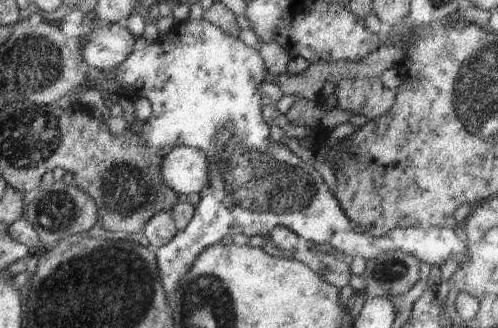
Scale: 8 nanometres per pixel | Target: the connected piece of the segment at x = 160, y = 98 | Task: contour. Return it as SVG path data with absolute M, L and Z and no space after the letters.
M191 18L187 22L176 24L169 34L159 35L155 42L150 44L147 44L144 36L138 36L135 52L125 64L109 72L92 70L89 76L88 83L93 87L96 80L103 77L115 79L119 83L118 86L123 84L123 91L133 101L138 98L151 100L154 113L141 134L141 138L147 141L147 146L166 153L178 146L199 147L209 158L210 186L203 188L201 200L196 206L195 218L187 230L179 232L175 240L156 250L163 284L166 285L170 300L173 300L181 280L191 272L195 260L198 260L208 247L219 243L225 236L268 235L272 228L279 225L295 232L303 243L309 241L312 245L330 244L344 255L352 258L360 256L366 261L390 250L400 250L415 256L419 262L427 263L431 268L441 268L447 260L455 261L461 266L469 258L465 242L459 239L459 232L447 227L398 228L382 237L353 231L349 218L345 216L321 174L285 145L270 139L270 126L261 115L263 92L260 90L260 84L266 73L266 60L257 47L247 46L241 39L223 32L218 25L211 24L210 21Z

